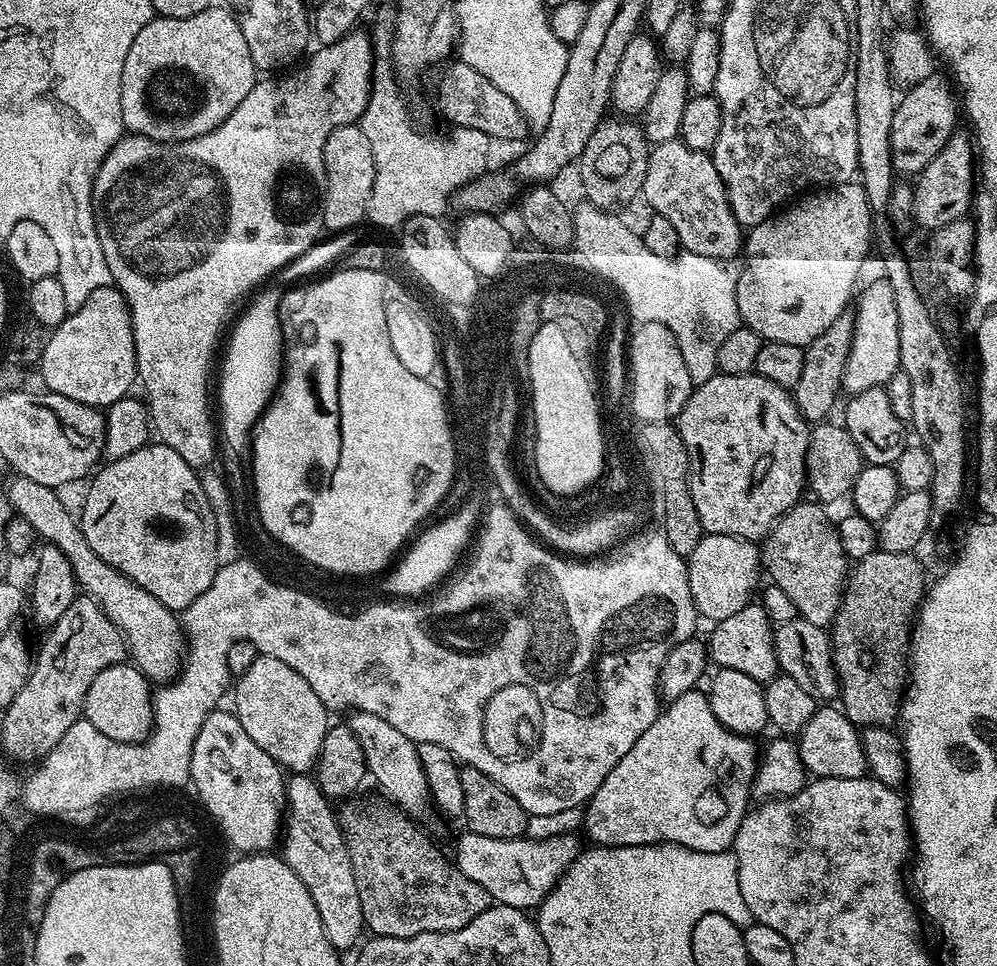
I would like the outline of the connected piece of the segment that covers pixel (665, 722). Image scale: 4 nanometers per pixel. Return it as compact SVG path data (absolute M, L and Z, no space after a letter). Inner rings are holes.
M691 691L682 694L682 698L667 701L666 707L652 723L650 730L646 730L646 734L642 734L642 738L638 738L638 742L634 742L630 754L626 754L626 758L622 758L622 762L618 762L618 766L614 766L614 770L610 770L610 774L606 774L602 786L598 786L596 793L588 799L584 808L583 831L588 831L588 836L592 839L589 841L593 845L602 848L642 846L643 844L677 844L705 854L727 853L738 834L738 826L742 822L742 818L750 811L748 800L750 801L752 796L752 783L756 777L758 763L758 744L756 748L756 743L757 741L751 736L740 736L737 732L726 730L726 726L722 726L722 722L718 722L718 718L714 718L714 710L710 710L707 695Z

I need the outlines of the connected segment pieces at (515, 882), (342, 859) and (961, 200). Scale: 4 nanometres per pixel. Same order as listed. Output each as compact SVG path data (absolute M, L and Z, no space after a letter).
M464 830L456 840L456 856L454 863L456 867L470 878L470 882L478 882L482 890L497 904L514 906L525 910L535 910L540 903L550 894L550 890L563 878L565 870L575 862L576 857L582 851L579 835L565 834L562 836L548 836L545 840L533 840L521 838L519 840L507 840L506 838L486 838L486 834L474 834Z
M308 774L287 777L284 799L286 827L282 832L282 859L288 863L290 870L294 870L294 874L298 874L298 878L302 878L302 886L310 890L310 898L314 898L314 906L318 906L318 918L322 918L322 930L326 930L330 946L338 950L355 949L366 929L362 902L358 902L358 882L354 882L350 850L340 829L337 809Z
M954 134L938 150L934 162L926 166L915 177L914 210L912 218L915 227L935 230L955 220L963 220L969 215L974 204L974 193L978 188L978 160L974 155L974 144L967 135Z

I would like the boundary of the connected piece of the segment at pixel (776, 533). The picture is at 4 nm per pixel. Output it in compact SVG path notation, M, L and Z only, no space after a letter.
M801 502L777 520L762 540L762 568L767 579L777 584L794 602L799 619L827 629L840 608L844 585L848 582L850 561L844 553L836 524L828 521L821 505Z

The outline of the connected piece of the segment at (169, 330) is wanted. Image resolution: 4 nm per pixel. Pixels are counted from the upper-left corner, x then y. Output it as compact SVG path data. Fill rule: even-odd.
M353 30L338 42L317 47L317 52L312 57L309 55L291 74L257 79L250 94L246 94L246 98L242 98L242 102L238 102L234 114L230 114L230 118L226 118L226 122L222 122L222 126L210 130L210 134L202 134L198 138L189 140L177 140L174 144L163 144L145 136L125 134L106 154L102 166L98 166L96 171L96 177L92 183L91 208L94 210L98 242L102 242L102 254L106 258L106 266L110 266L112 284L119 288L120 293L126 298L128 309L132 315L136 374L139 383L141 385L144 383L142 396L146 401L148 417L151 420L151 431L158 437L159 443L170 446L170 450L175 450L187 464L197 470L207 469L211 465L208 463L211 462L212 455L216 452L216 440L218 444L218 428L217 425L216 428L212 425L214 408L213 405L212 408L208 405L208 371L212 368L212 355L216 352L216 339L219 338L220 331L224 328L224 319L227 318L228 311L251 288L259 289L265 283L263 280L271 272L272 275L279 273L281 268L286 267L291 260L297 260L304 252L309 252L313 244L321 239L322 229L315 222L304 224L304 228L284 228L284 224L279 224L276 216L272 216L272 180L276 180L276 172L280 172L280 168L284 168L284 164L288 164L288 160L296 160L296 164L304 164L304 168L324 168L326 138L330 138L330 134L338 126L357 123L366 110L368 99L371 96L373 53L369 33L360 31Z

